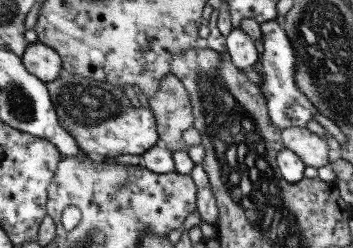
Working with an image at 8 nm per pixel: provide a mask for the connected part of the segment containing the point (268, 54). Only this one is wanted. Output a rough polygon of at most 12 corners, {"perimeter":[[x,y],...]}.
{"perimeter":[[275,21],[261,22],[261,76],[269,120],[305,127],[318,112],[293,79],[294,48]]}

